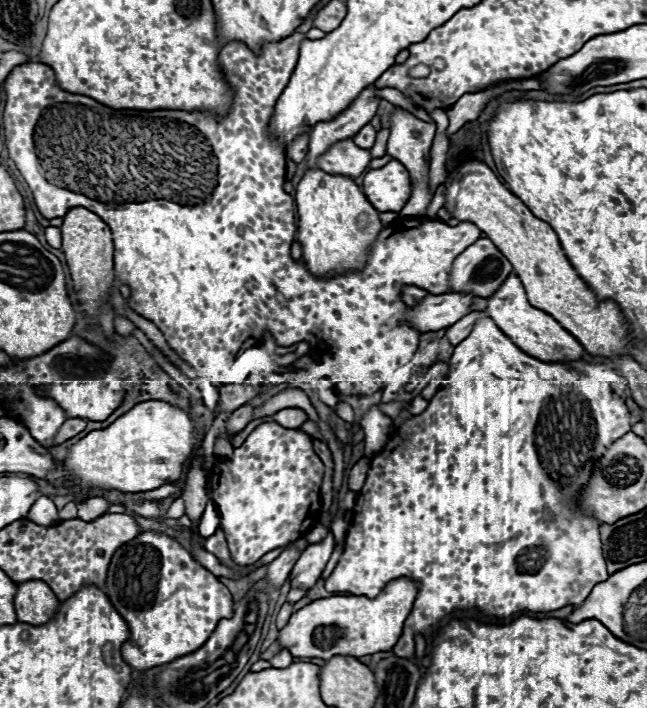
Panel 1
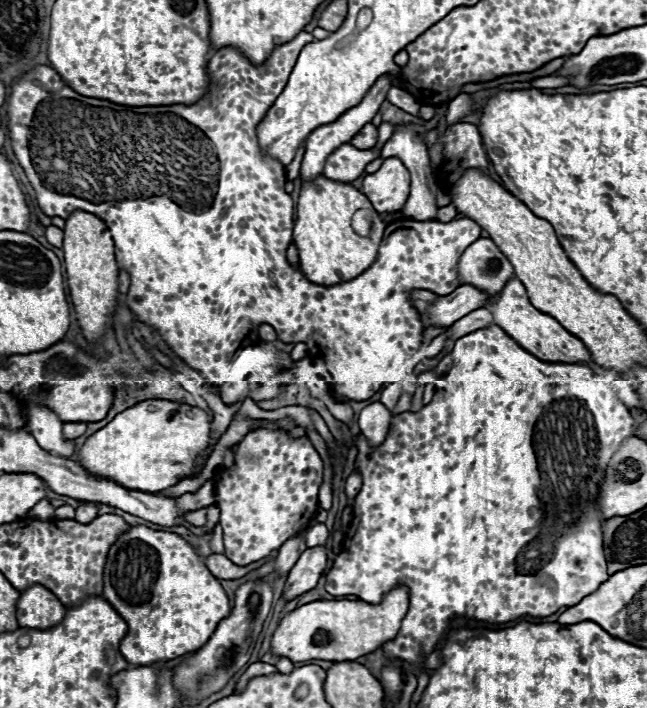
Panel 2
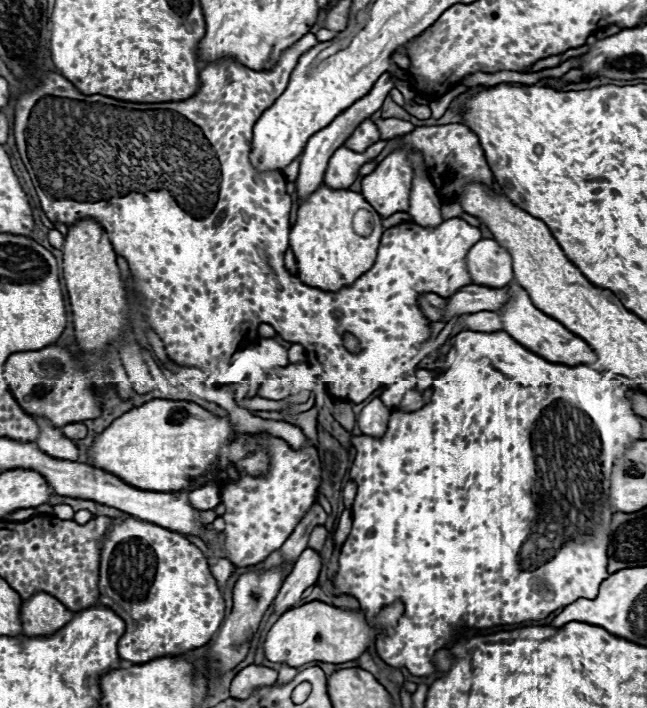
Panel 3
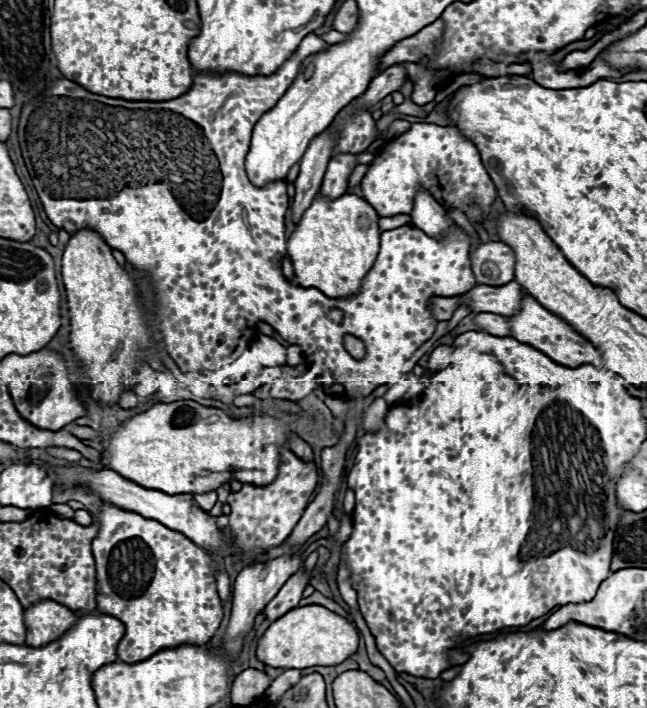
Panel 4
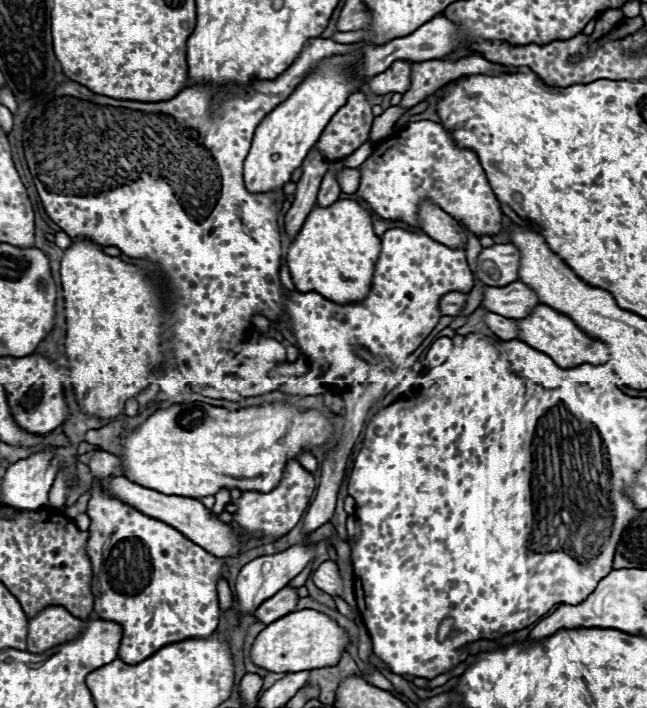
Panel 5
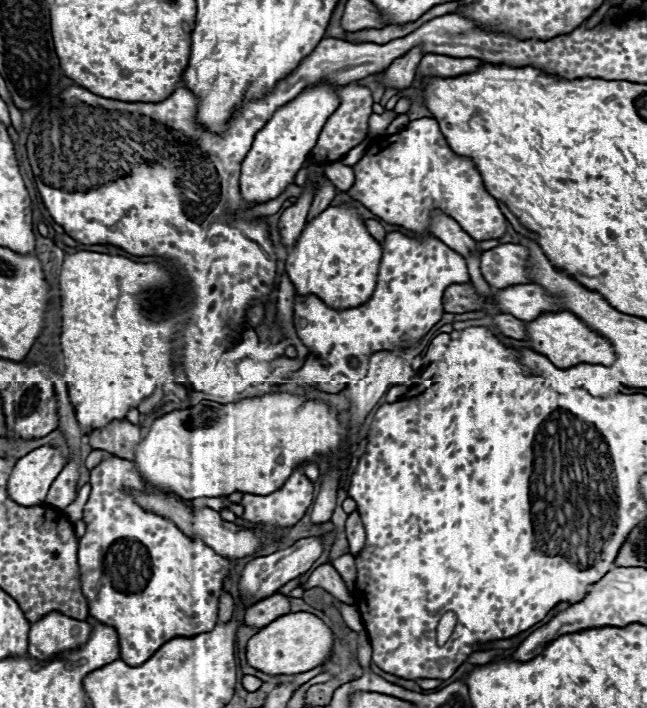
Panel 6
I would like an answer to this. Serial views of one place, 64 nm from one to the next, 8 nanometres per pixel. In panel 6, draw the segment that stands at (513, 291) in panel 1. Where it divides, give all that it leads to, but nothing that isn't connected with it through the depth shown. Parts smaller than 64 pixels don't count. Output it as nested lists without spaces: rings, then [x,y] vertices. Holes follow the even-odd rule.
[[[542,312],[536,320],[526,322],[528,342],[540,354],[546,354],[552,364],[558,368],[572,368],[578,364],[602,364],[610,366],[616,360],[614,348],[606,338],[586,328],[574,314],[570,312]]]

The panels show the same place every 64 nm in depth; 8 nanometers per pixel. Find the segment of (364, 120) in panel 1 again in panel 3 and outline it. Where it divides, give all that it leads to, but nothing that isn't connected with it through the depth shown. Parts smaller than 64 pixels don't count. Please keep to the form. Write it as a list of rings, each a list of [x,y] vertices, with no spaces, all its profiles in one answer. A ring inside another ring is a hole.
[[[384,72],[374,88],[364,96],[360,98],[356,104],[352,104],[348,110],[344,110],[332,124],[328,124],[326,128],[318,130],[316,134],[312,134],[312,138],[308,140],[308,144],[304,146],[304,152],[302,152],[302,158],[300,158],[300,174],[298,174],[298,180],[296,180],[296,190],[298,190],[298,202],[302,202],[308,194],[312,194],[324,180],[324,172],[326,172],[326,166],[328,166],[328,160],[332,156],[332,152],[336,152],[336,148],[340,148],[344,144],[344,140],[348,140],[348,136],[352,134],[352,128],[356,128],[356,124],[360,124],[360,120],[366,120],[370,118],[384,102],[384,98],[388,96],[388,92],[394,88],[394,74],[390,72]]]

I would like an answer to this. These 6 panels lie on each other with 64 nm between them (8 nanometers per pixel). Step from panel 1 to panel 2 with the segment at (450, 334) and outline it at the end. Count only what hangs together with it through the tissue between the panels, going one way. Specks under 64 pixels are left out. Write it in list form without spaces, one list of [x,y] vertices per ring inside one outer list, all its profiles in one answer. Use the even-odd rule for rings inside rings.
[[[478,308],[476,312],[470,312],[466,314],[464,318],[460,318],[458,322],[454,322],[450,328],[448,328],[448,334],[452,340],[458,340],[460,336],[466,336],[468,332],[474,332],[478,328],[484,328],[488,324],[492,324],[494,318],[492,314],[486,310],[486,308]]]

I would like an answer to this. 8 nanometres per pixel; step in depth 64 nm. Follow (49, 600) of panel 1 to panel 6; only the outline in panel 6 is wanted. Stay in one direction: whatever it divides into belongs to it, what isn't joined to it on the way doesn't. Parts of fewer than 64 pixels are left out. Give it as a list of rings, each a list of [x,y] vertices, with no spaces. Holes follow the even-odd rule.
[[[50,612],[30,626],[28,656],[52,660],[52,656],[80,648],[92,632],[92,626],[82,620],[72,620],[60,612]]]

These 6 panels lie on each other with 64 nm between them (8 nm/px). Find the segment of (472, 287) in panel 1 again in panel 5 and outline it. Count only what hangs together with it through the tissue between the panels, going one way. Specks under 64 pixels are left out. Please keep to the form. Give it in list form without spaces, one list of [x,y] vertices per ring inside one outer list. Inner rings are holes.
[[[492,244],[482,248],[476,260],[476,276],[486,286],[504,286],[518,280],[520,252],[514,244]]]

